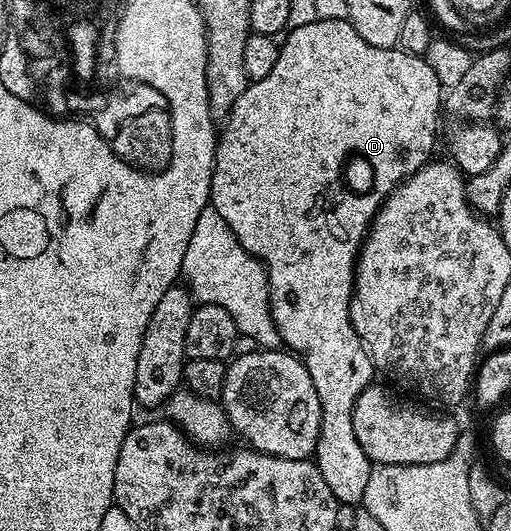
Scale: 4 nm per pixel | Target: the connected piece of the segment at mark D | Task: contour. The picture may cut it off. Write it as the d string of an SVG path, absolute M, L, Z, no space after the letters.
M317 18L313 23L293 27L286 31L279 48L277 64L273 64L273 72L269 72L269 76L261 80L251 82L245 88L245 92L237 96L237 104L233 104L229 116L222 123L217 134L209 204L217 212L221 212L221 220L229 224L241 248L245 248L245 252L259 259L267 269L271 315L273 324L277 324L279 341L288 351L294 352L302 359L305 368L308 369L310 379L313 380L313 387L317 390L317 398L320 400L320 434L316 440L313 461L318 466L321 476L325 476L325 484L329 484L329 492L333 492L333 496L344 507L358 507L362 503L373 469L371 458L358 443L354 431L355 401L364 389L372 385L374 378L371 377L376 377L377 374L367 354L367 349L363 347L363 341L357 336L349 316L351 293L355 287L355 259L359 247L362 246L367 236L371 221L375 219L375 213L379 211L383 201L395 191L396 186L404 178L408 178L410 174L416 174L422 166L427 165L432 157L431 149L435 146L435 133L439 130L439 110L441 114L444 102L444 87L439 85L434 69L430 67L426 57L410 54L398 48L377 48L373 44L365 44L365 40L357 36L357 32L347 19Z

